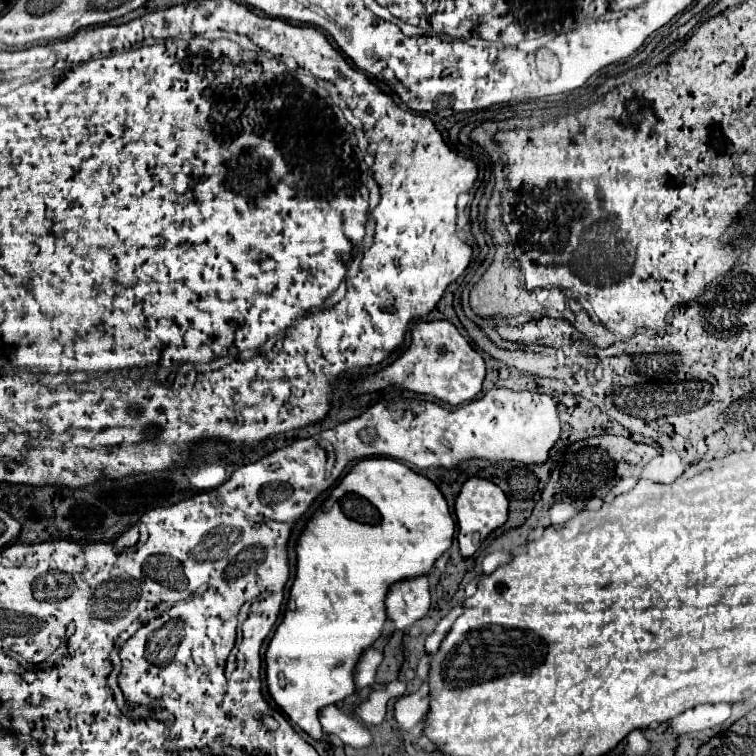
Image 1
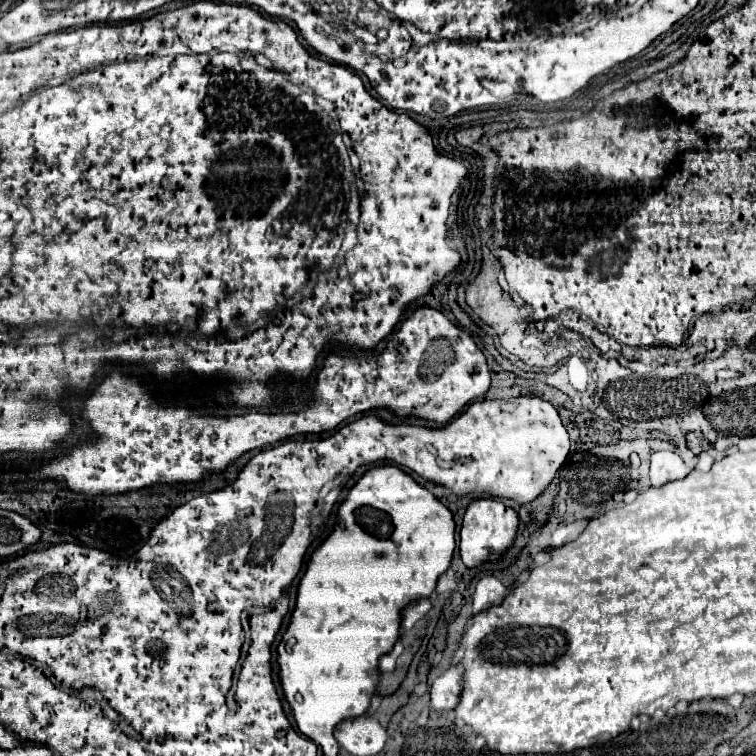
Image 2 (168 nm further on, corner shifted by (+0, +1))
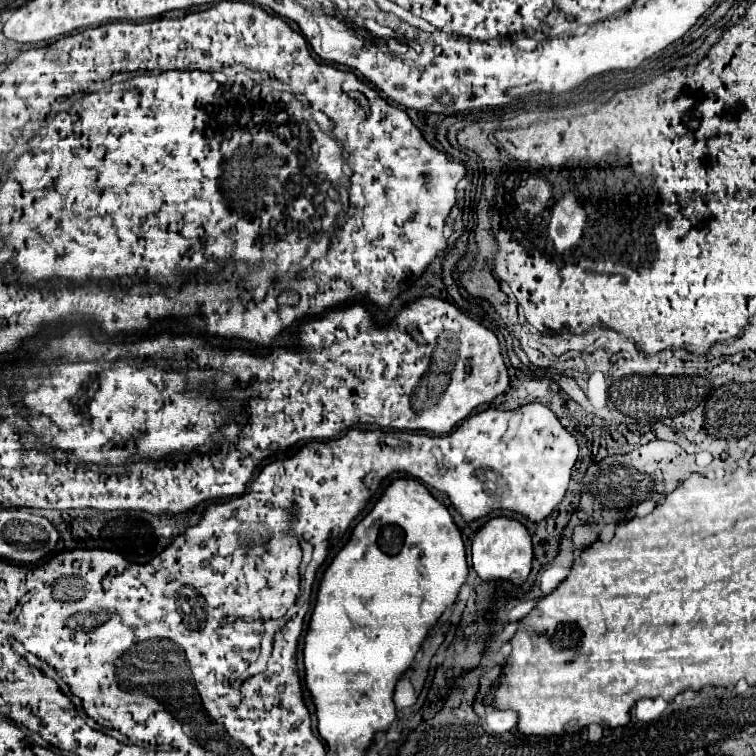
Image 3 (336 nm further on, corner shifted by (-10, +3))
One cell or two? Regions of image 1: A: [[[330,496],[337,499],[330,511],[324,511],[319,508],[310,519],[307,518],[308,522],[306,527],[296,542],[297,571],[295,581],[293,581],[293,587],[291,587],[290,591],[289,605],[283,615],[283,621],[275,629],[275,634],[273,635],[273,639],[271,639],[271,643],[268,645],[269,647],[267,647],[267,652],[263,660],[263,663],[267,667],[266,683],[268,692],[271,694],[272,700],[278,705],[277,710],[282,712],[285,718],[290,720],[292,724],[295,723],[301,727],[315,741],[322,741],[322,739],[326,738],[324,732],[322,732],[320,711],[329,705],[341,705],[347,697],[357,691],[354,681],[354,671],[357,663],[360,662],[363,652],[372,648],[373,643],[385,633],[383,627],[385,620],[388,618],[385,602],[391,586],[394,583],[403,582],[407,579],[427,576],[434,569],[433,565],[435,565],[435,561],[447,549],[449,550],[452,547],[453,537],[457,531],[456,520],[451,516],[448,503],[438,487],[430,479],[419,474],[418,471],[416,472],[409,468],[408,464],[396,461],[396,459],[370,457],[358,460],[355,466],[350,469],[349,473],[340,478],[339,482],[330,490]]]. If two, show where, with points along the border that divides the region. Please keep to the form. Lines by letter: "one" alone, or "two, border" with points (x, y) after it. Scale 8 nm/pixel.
A: one

